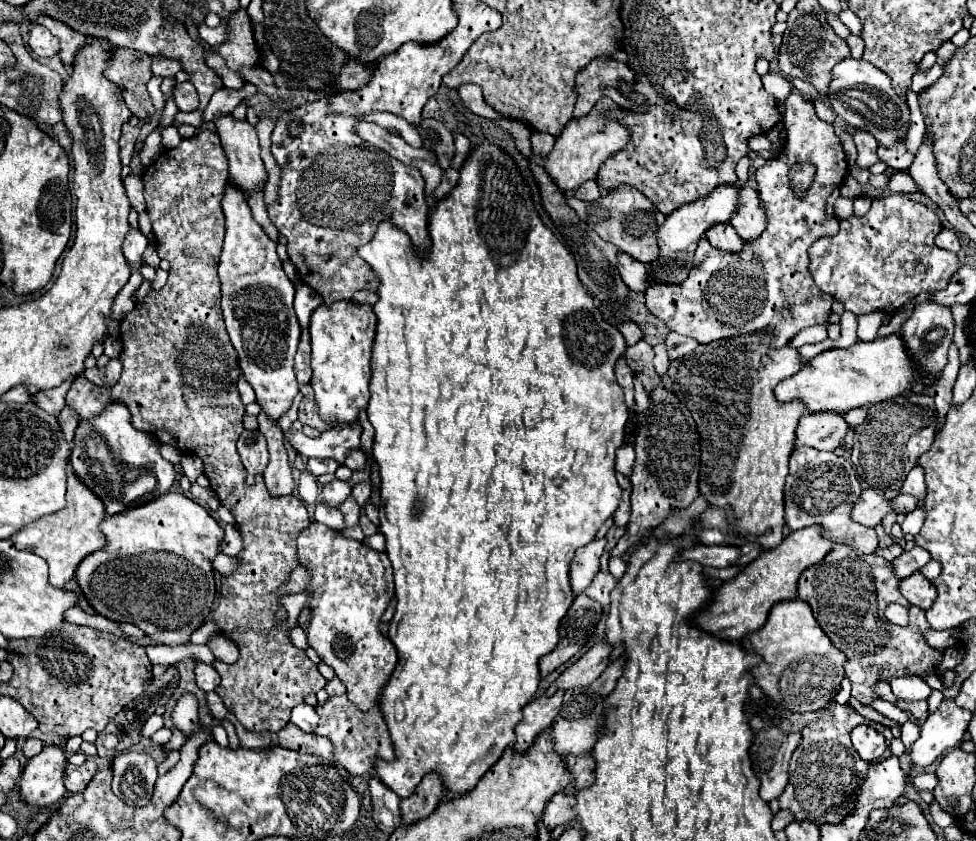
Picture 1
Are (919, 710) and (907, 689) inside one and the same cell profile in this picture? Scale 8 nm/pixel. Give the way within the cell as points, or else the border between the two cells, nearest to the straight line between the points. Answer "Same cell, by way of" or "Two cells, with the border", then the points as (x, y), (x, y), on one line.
Two cells, with the border (898, 699), (912, 702), (927, 700)

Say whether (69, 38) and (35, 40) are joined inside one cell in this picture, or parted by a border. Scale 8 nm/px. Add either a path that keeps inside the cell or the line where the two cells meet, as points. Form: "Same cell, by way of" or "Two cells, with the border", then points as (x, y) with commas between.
Two cells, with the border (36, 23), (45, 26), (54, 36), (57, 36), (57, 39), (60, 43), (60, 51), (58, 52), (58, 55)

